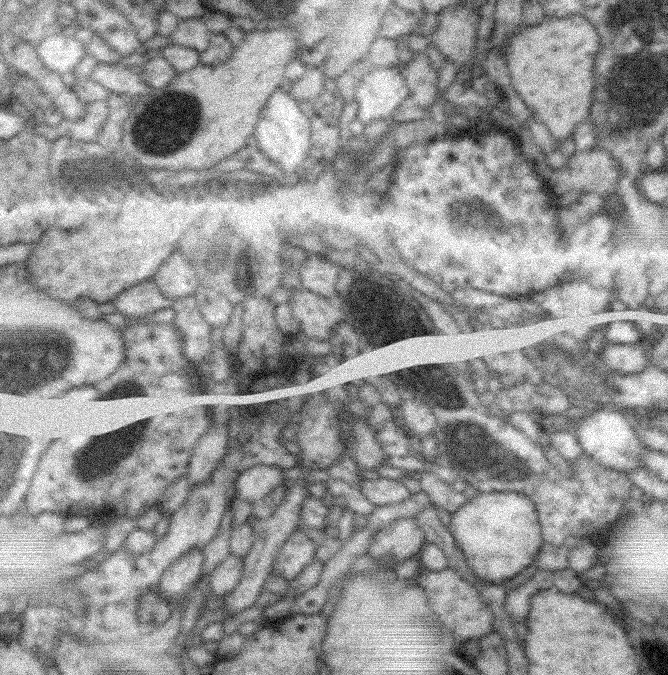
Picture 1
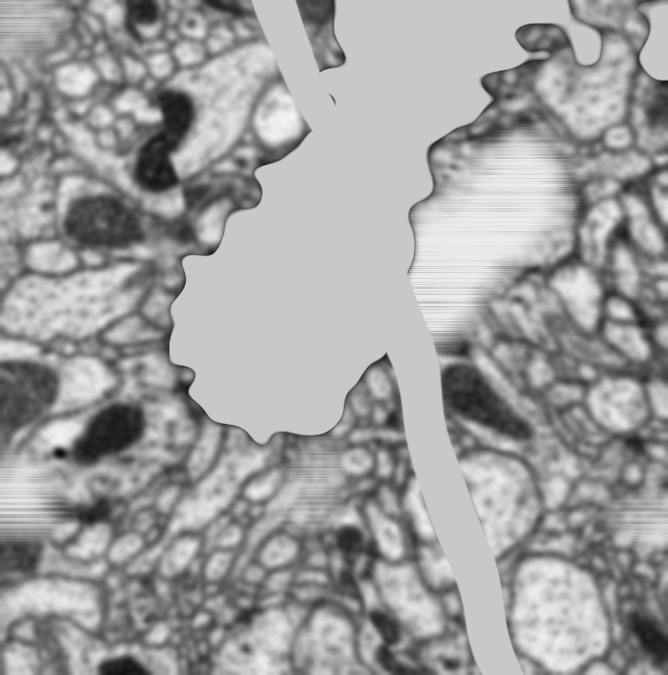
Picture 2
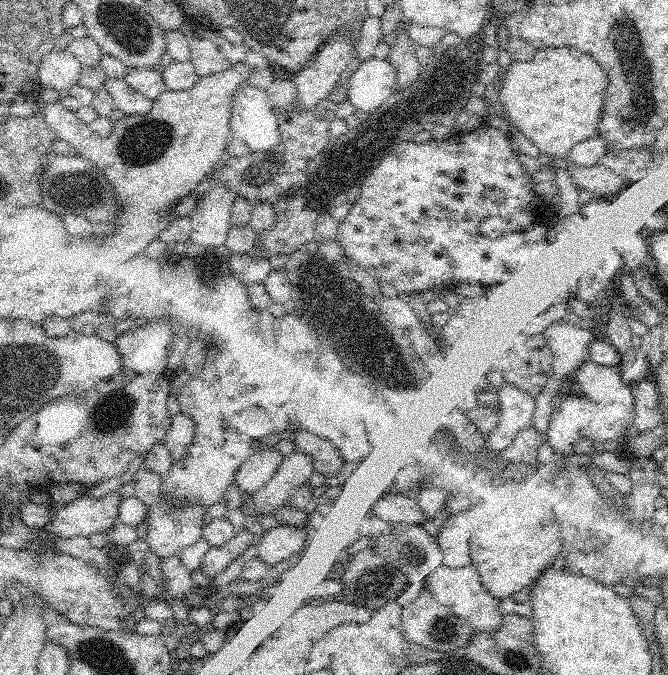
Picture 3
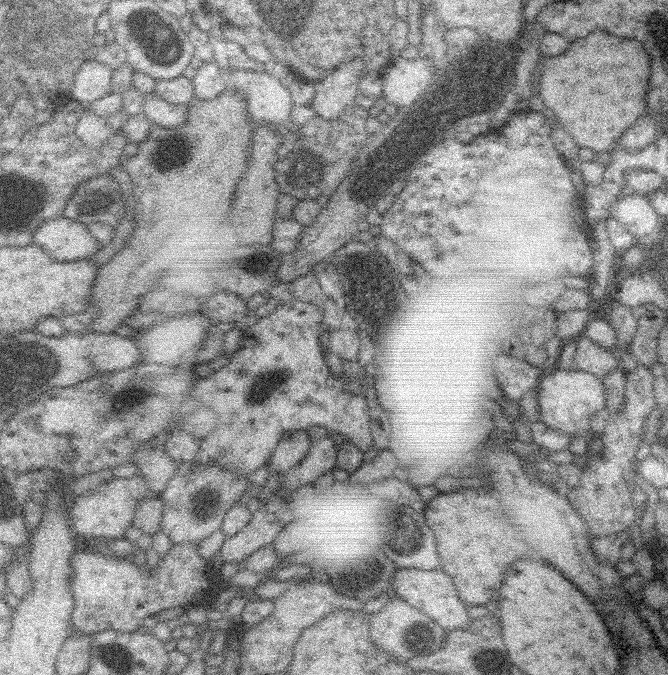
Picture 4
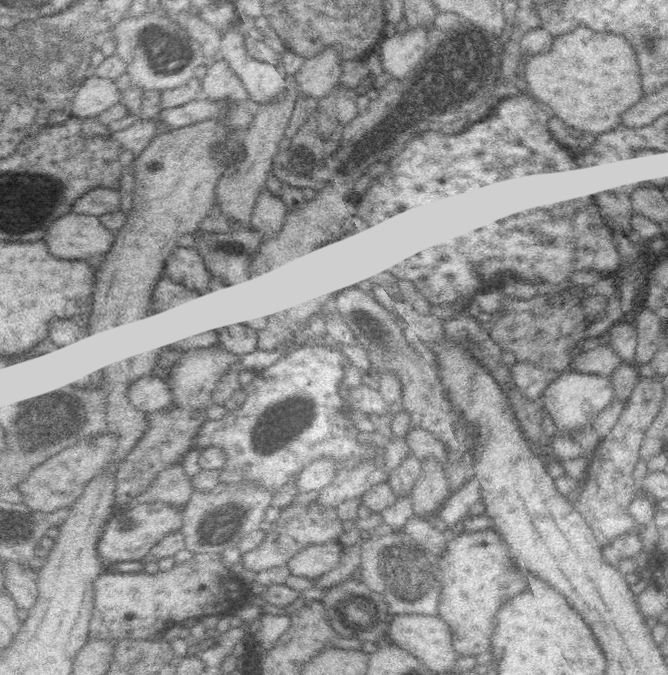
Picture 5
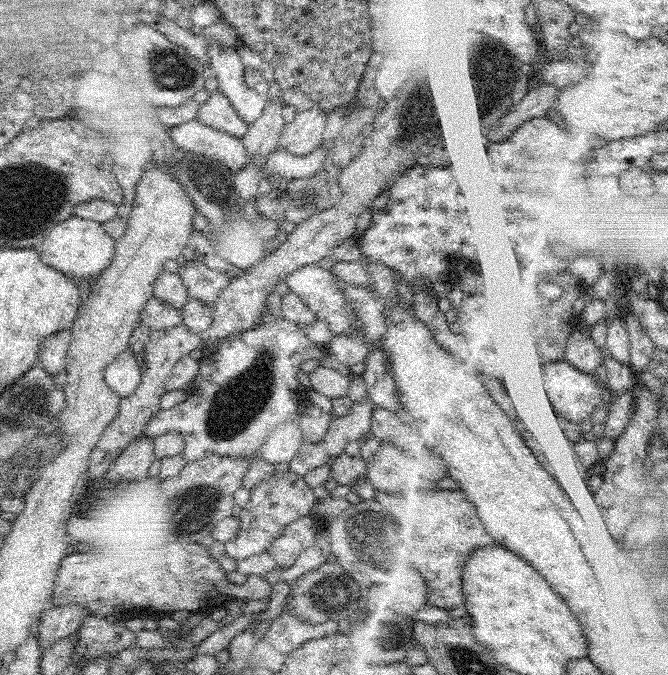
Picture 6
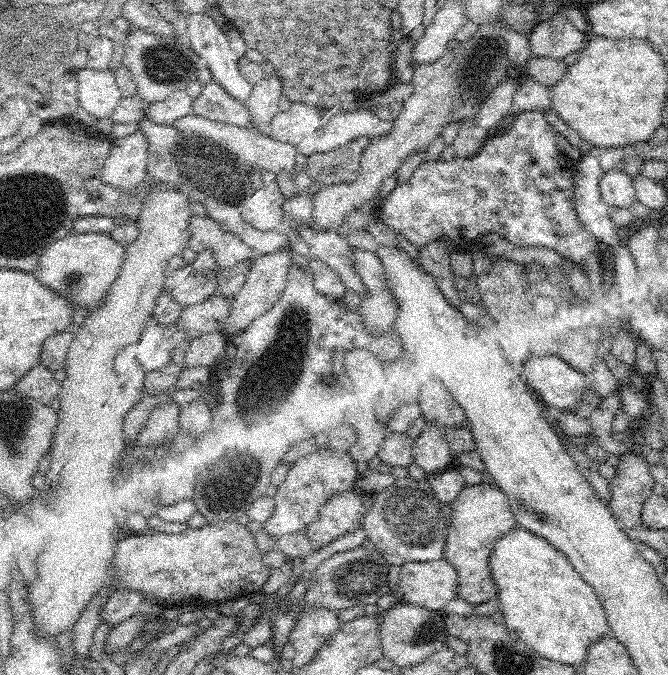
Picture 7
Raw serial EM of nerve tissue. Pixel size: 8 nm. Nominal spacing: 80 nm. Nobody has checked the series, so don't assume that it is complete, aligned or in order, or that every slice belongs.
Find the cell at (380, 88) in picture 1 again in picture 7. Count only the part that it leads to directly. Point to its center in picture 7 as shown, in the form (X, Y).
(434, 44)

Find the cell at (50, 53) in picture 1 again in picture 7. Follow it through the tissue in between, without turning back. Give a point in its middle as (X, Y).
(98, 93)

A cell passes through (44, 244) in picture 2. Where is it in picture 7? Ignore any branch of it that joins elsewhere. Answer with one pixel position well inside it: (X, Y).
(81, 266)

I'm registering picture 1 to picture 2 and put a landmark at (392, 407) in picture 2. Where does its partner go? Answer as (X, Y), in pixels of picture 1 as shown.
(436, 451)

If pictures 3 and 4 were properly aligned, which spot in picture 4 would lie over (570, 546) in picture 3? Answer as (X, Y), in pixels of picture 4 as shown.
(538, 547)

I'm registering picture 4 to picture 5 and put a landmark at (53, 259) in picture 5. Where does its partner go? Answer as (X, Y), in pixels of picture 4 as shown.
(45, 268)

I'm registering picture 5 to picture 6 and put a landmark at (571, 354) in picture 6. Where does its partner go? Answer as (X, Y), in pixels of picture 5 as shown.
(572, 363)

